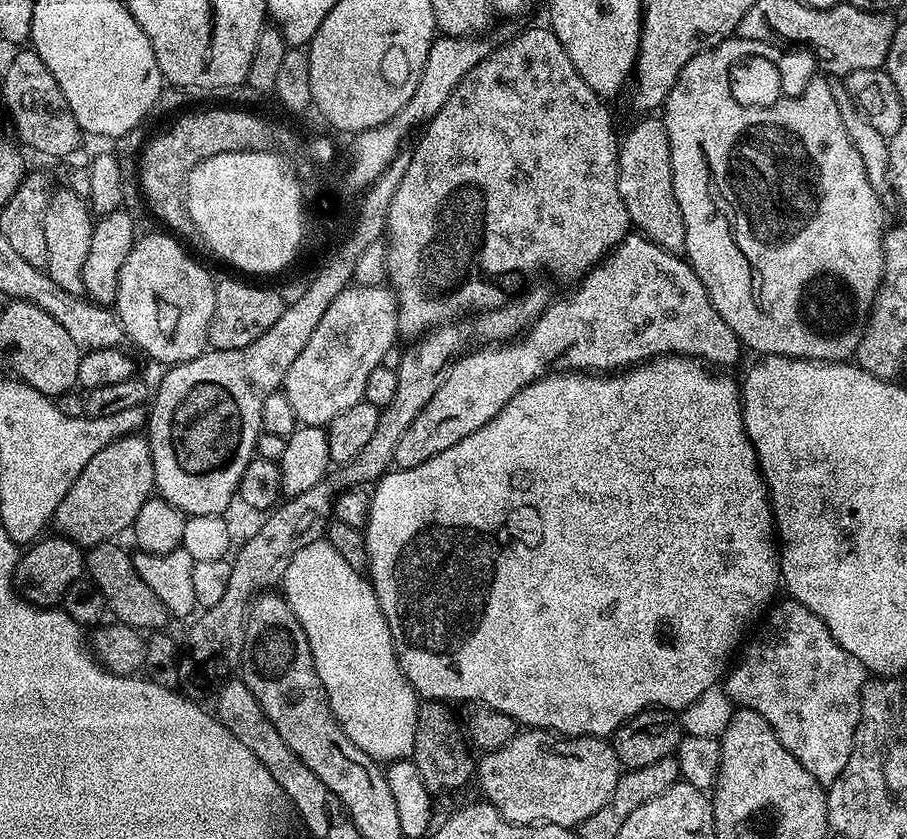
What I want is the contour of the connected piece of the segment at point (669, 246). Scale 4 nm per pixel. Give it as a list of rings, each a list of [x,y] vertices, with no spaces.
[[[640,118],[619,141],[618,190],[622,194],[622,202],[626,202],[628,219],[635,231],[667,252],[680,254],[686,242],[686,226],[682,222],[678,198],[674,198],[670,138],[664,129],[663,119],[648,119],[652,118]]]

